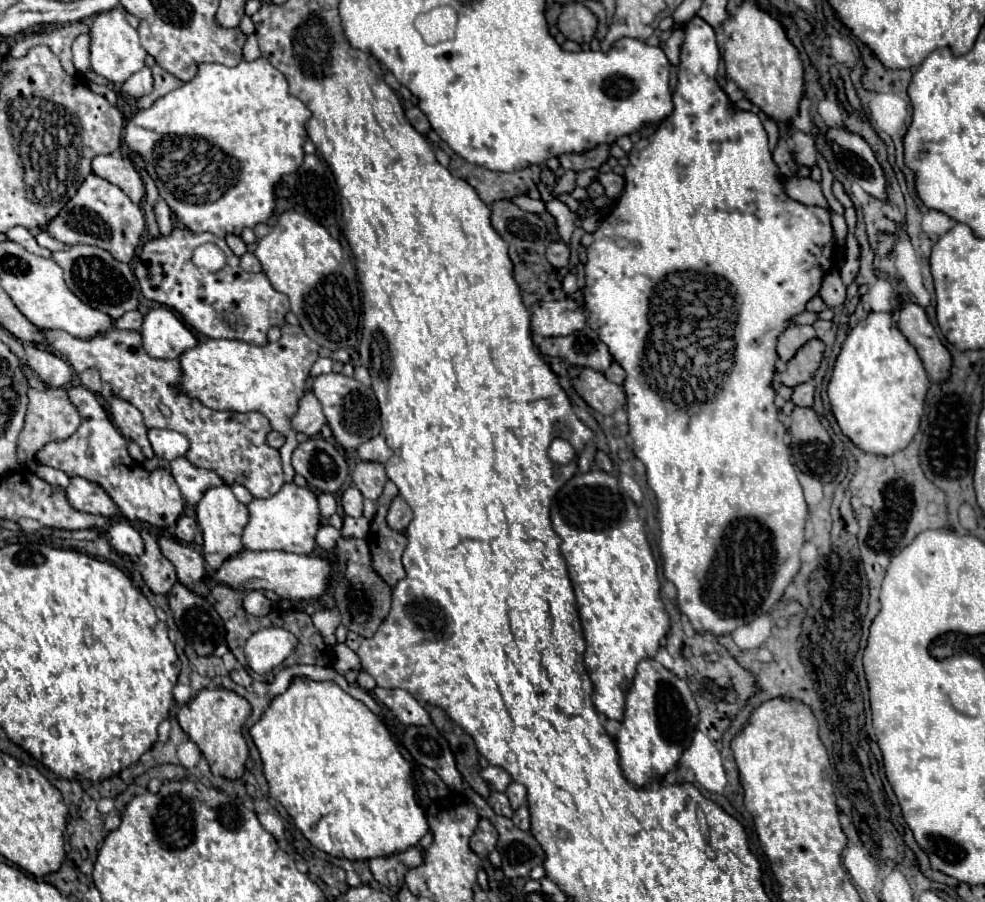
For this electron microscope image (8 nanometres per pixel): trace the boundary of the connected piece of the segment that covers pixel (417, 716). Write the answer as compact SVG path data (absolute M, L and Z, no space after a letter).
M376 686L374 688L374 698L380 700L382 704L386 704L388 710L392 710L392 714L404 724L404 726L422 726L422 724L428 724L430 722L430 716L428 712L412 698L410 692L406 690L386 690L386 688L380 688Z

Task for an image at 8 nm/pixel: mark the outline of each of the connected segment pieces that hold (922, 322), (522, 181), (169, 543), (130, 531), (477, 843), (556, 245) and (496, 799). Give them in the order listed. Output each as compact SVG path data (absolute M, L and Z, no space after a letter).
M898 302L898 330L906 340L916 348L926 372L932 380L944 380L952 364L946 346L936 336L934 326L928 322L928 316L922 306L914 302Z
M454 154L450 158L448 170L454 176L466 180L478 192L478 196L484 204L512 198L518 192L526 194L528 190L536 188L536 182L540 180L540 166L536 166L536 164L532 164L530 168L512 172L512 174L502 174L502 172L492 172L482 166L470 164L470 162L462 160L458 154Z
M156 536L156 542L162 548L162 554L174 564L178 580L182 584L206 584L206 568L200 552L192 550L184 542L176 542L166 536Z
M114 522L108 526L106 530L108 534L108 544L112 550L116 550L118 554L128 554L132 558L140 556L142 550L144 550L144 544L142 544L142 538L140 538L140 532L130 524L130 522Z
M482 818L480 824L478 824L478 828L476 828L476 832L474 832L474 836L470 838L470 848L472 848L480 858L486 858L486 856L494 850L496 840L498 840L496 828L494 828L486 818Z
M552 242L546 250L546 258L550 260L550 264L554 268L564 268L568 264L568 258L570 258L570 250L564 242Z
M492 792L490 798L488 798L488 804L492 806L492 810L498 814L498 816L506 816L506 818L512 818L514 810L510 808L510 802L506 798L504 792Z

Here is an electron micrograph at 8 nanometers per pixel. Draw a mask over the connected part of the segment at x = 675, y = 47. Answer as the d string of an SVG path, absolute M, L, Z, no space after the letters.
M674 30L672 32L672 36L666 40L666 44L664 44L664 54L666 54L666 58L676 66L678 64L678 60L680 60L680 44L682 44L682 40L684 40L684 32L682 30Z

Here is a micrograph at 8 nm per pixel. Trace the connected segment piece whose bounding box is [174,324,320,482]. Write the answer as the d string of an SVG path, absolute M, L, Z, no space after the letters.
M284 324L282 338L264 346L252 346L240 340L200 340L194 348L180 354L182 378L174 388L212 410L236 410L236 412L260 412L270 420L270 426L286 438L286 444L278 450L282 458L284 476L288 482L294 478L290 464L292 450L296 448L296 432L290 426L290 416L298 408L298 400L304 394L304 386L312 364L318 360L320 346L310 340L300 326Z

